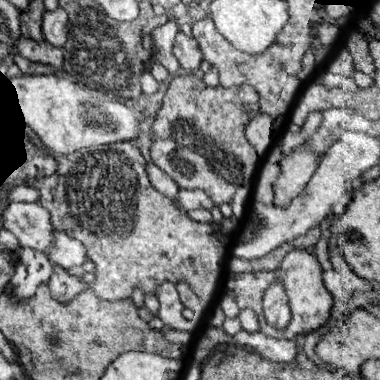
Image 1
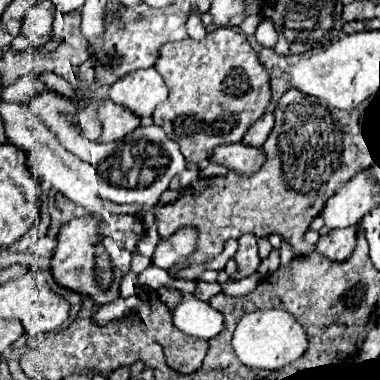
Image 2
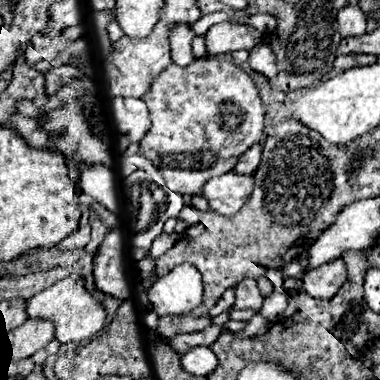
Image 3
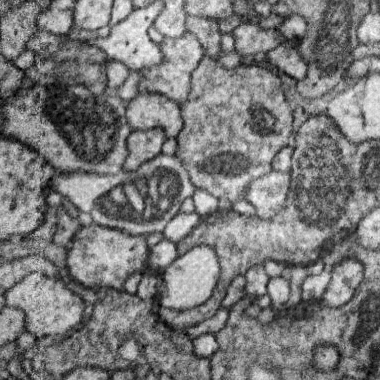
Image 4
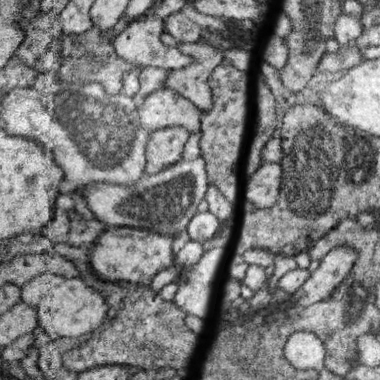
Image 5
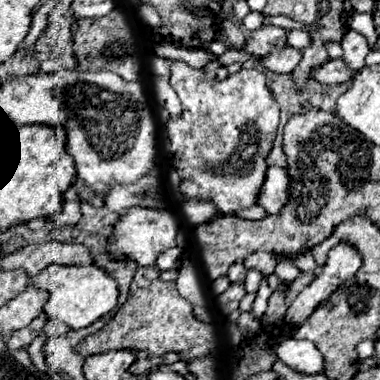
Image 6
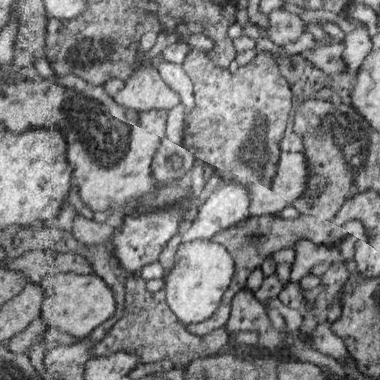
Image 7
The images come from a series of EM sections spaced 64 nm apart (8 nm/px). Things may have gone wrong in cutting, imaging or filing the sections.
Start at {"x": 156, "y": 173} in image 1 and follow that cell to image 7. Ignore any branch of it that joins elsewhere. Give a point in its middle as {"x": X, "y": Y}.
{"x": 291, "y": 143}

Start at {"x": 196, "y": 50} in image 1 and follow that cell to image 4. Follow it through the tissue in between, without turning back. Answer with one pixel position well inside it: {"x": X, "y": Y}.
{"x": 250, "y": 39}

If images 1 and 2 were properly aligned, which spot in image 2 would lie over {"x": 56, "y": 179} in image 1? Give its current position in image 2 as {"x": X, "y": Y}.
{"x": 353, "y": 136}

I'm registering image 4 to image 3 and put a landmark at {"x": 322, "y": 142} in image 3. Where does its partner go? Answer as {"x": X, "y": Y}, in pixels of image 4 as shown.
{"x": 342, "y": 147}

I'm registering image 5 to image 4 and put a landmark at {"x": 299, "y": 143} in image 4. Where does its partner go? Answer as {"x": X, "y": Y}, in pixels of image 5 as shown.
{"x": 282, "y": 138}

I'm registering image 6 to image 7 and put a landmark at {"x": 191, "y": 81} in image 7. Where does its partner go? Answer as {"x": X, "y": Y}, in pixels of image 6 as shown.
{"x": 179, "y": 93}

